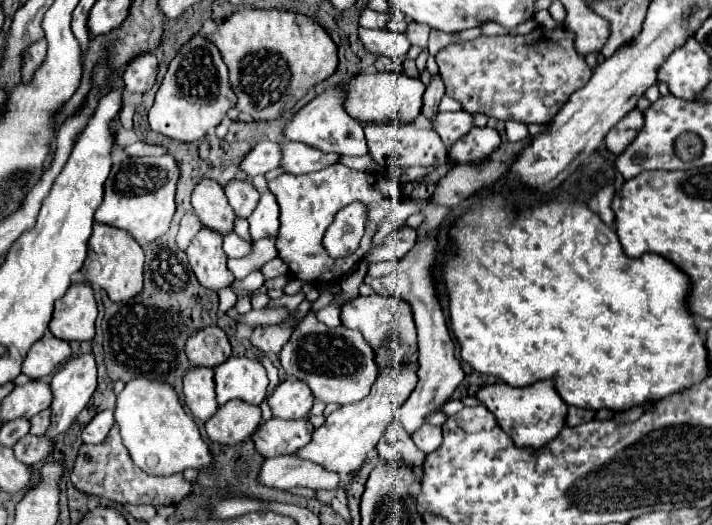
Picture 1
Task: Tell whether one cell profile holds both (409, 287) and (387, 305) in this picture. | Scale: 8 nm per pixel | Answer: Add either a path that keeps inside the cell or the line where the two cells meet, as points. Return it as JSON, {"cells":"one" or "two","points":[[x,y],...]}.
{"cells":"two","points":[[372,293],[395,295],[397,298],[407,300],[411,304],[412,315],[414,315],[416,324],[417,352]]}

